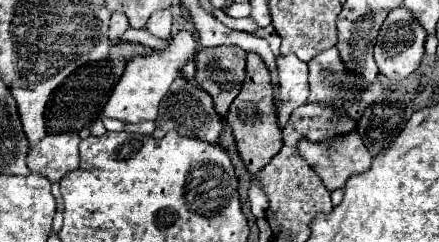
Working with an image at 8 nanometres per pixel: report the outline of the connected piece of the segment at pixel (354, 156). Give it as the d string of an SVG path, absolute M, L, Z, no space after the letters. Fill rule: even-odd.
M358 132L334 138L330 144L310 144L308 140L300 140L298 150L306 156L308 164L316 168L330 192L344 188L350 176L366 172L372 164L372 156Z

